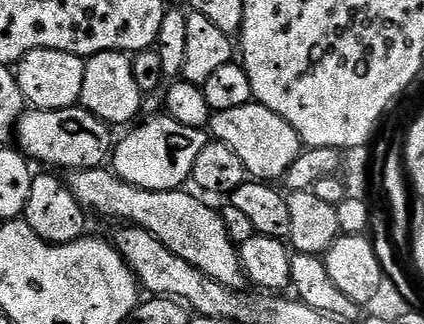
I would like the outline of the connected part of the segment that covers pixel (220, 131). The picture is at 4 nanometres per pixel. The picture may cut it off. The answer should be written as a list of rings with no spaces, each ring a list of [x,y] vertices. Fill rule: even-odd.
[[[256,100],[239,108],[216,111],[209,119],[207,130],[216,141],[233,149],[235,156],[243,160],[246,175],[257,180],[284,179],[297,157],[303,153],[303,143],[295,128],[291,128],[283,116],[271,112],[271,108]]]

